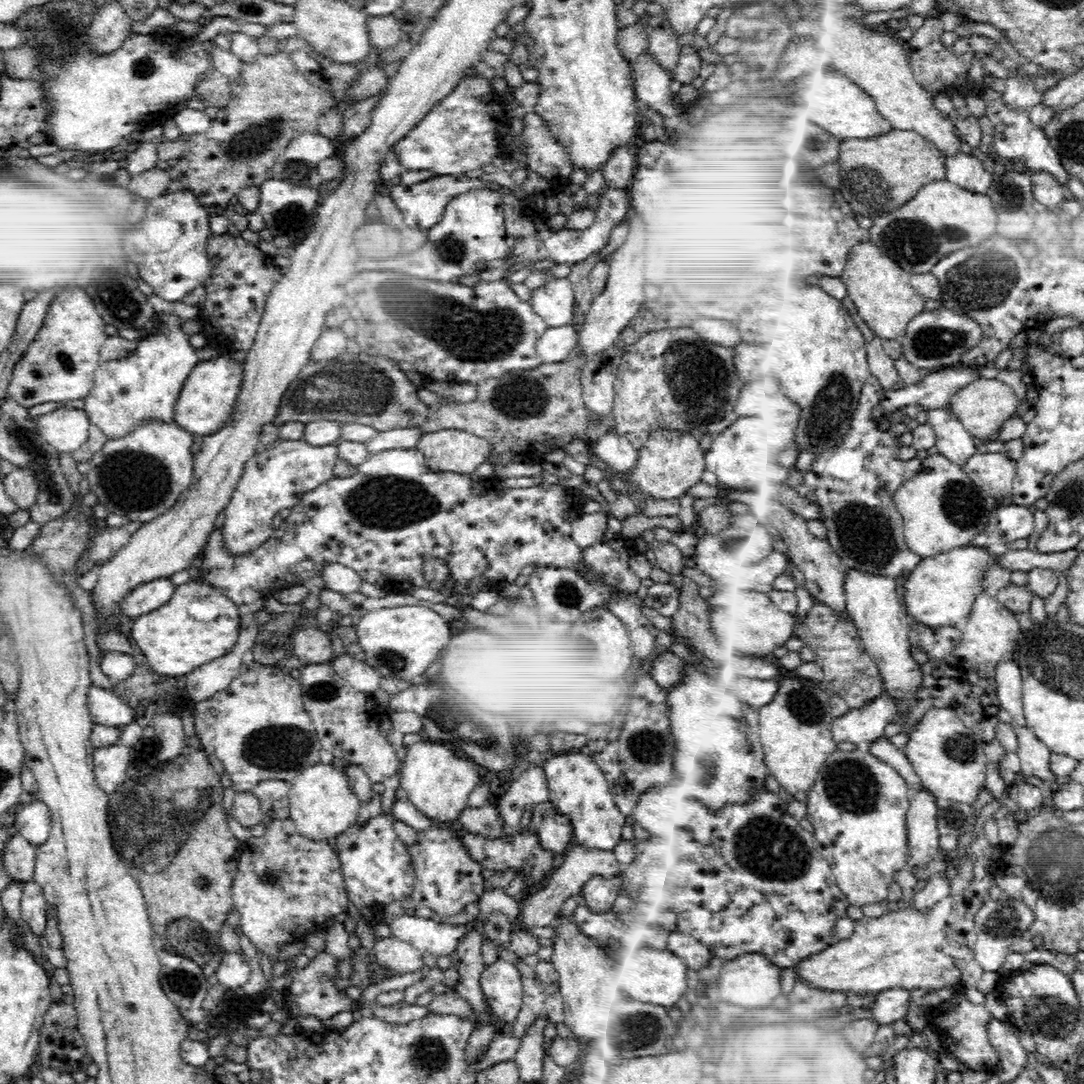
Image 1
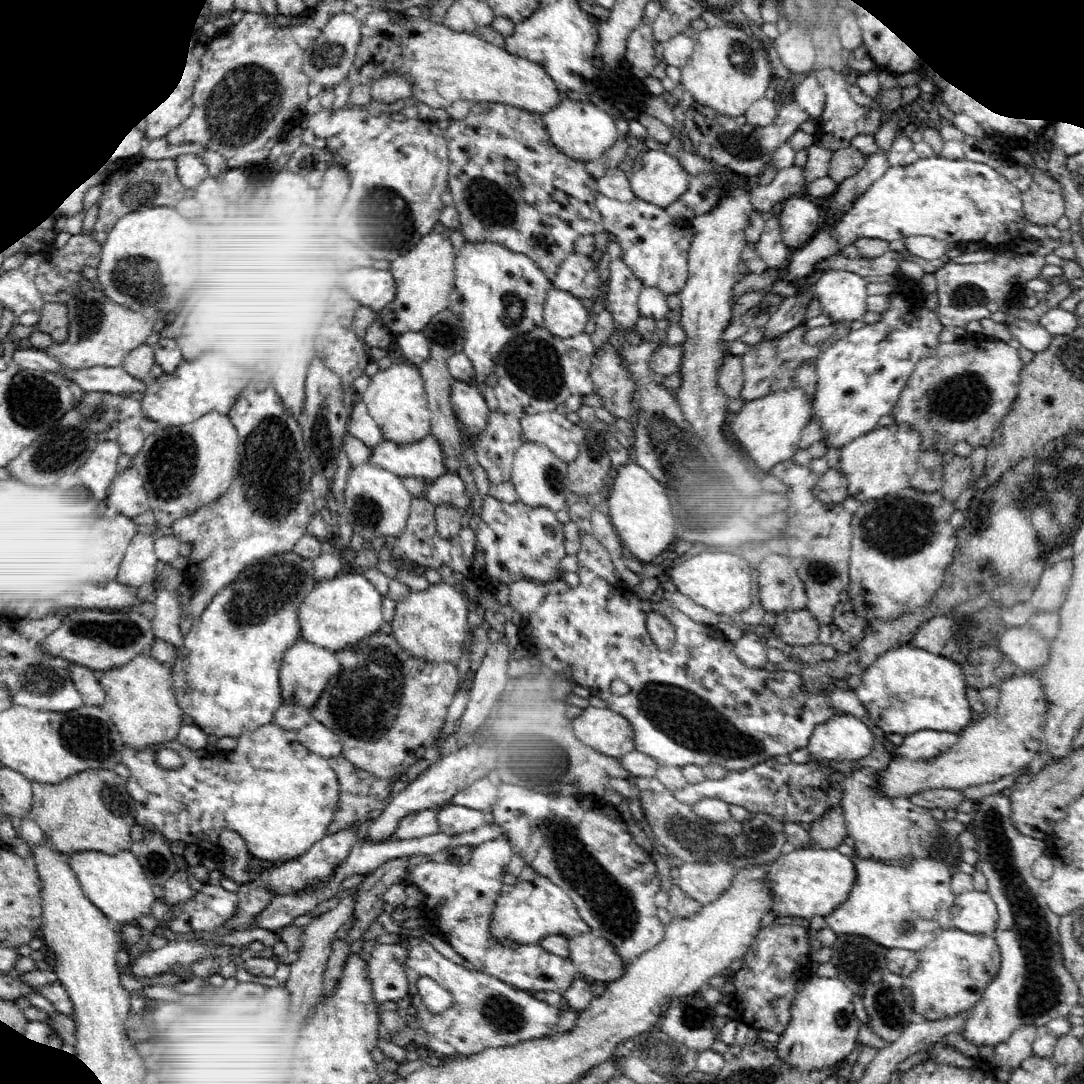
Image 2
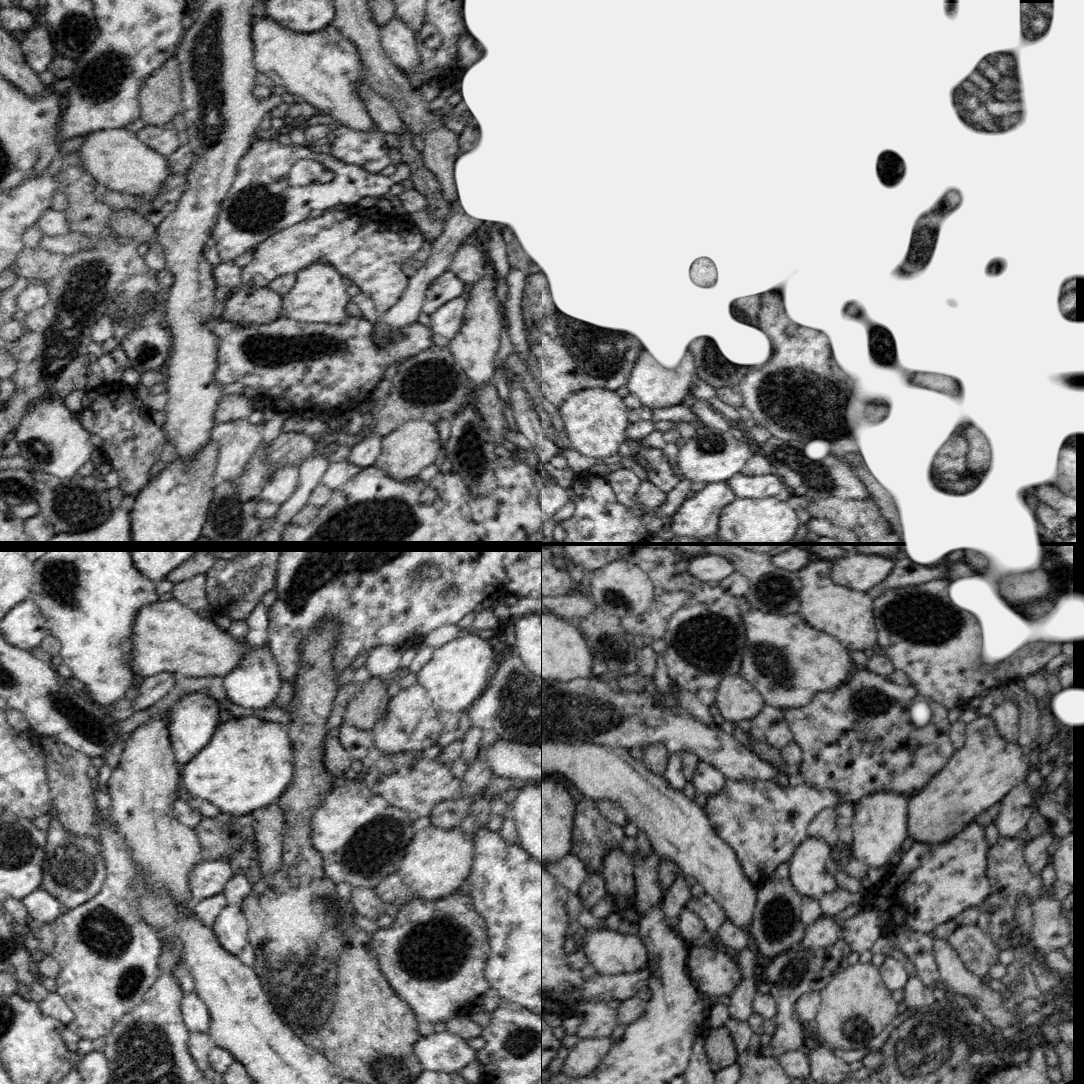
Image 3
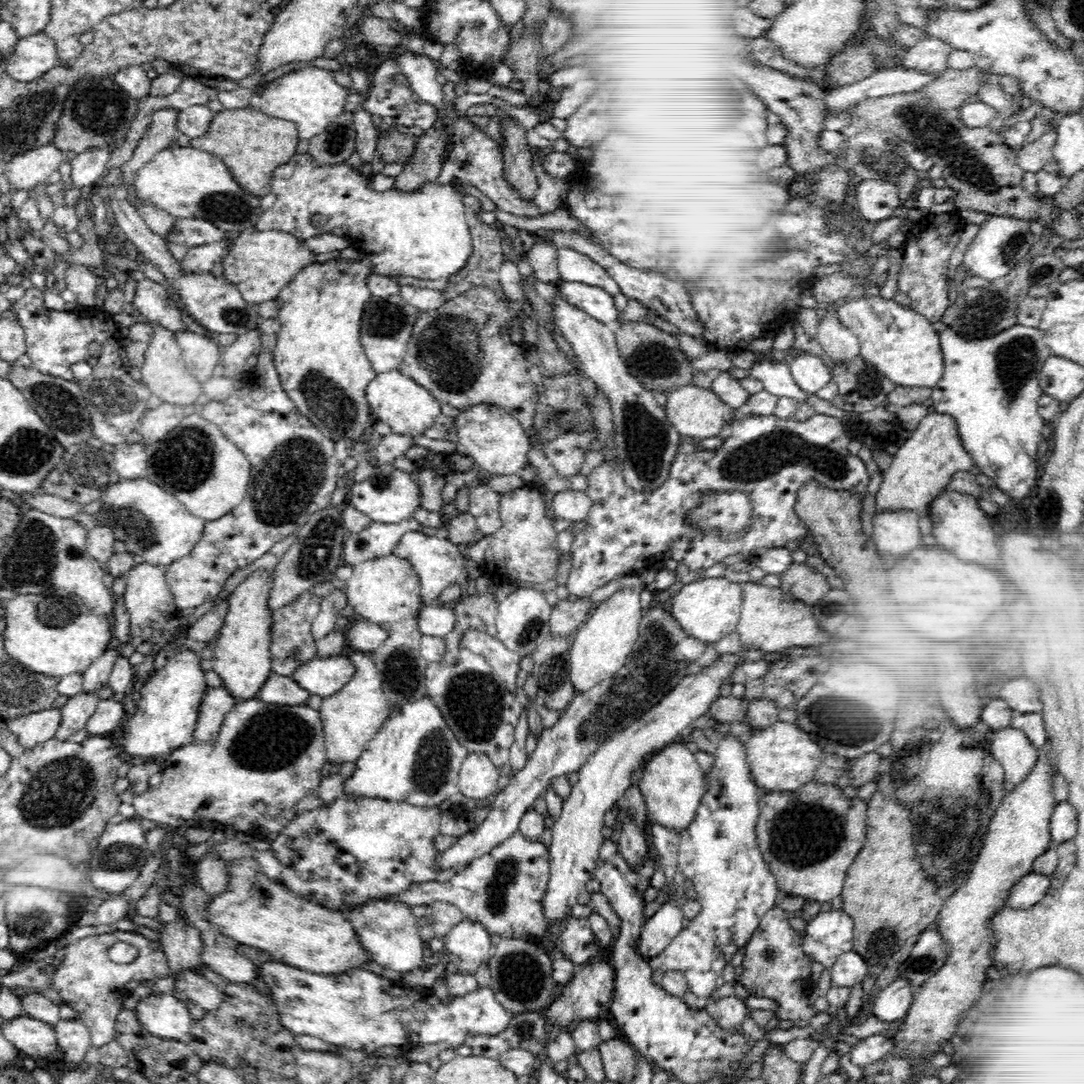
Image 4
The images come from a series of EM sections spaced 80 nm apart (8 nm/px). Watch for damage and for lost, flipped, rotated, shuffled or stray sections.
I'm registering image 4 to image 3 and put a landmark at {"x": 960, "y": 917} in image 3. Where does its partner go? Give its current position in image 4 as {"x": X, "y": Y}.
{"x": 322, "y": 1047}

